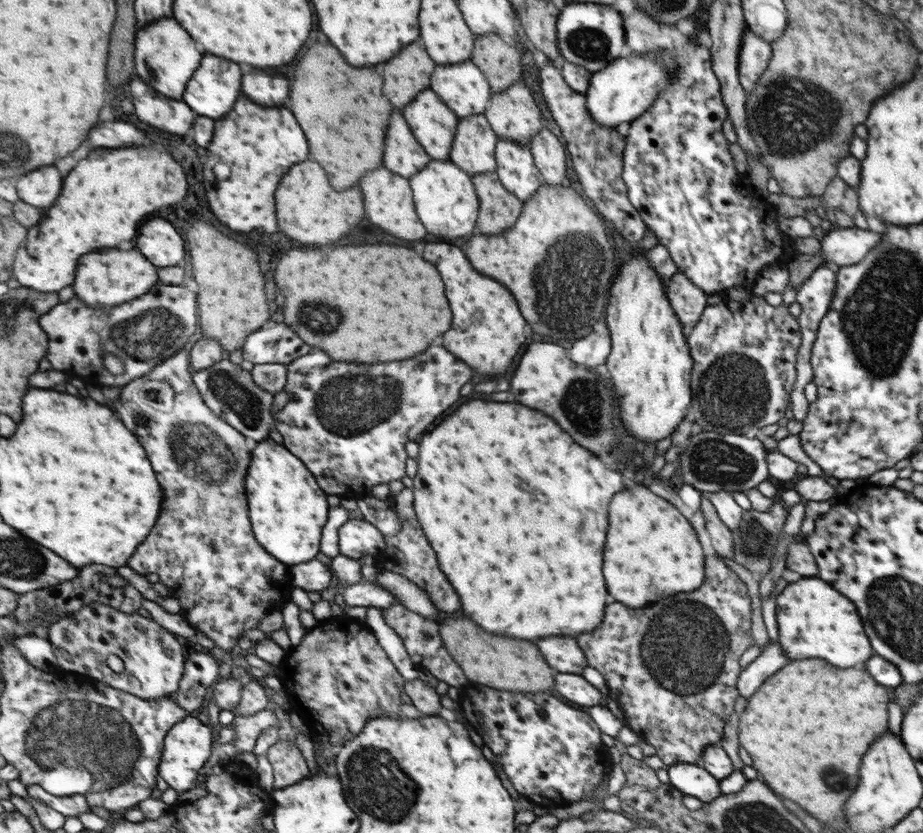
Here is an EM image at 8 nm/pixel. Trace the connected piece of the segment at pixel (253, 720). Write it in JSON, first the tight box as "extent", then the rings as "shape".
{"extent":[231,709,280,753],"shape":[[[266,709],[257,714],[236,717],[231,725],[236,735],[232,743],[237,753],[254,752],[255,744],[263,732],[280,726],[279,715],[278,712]]]}

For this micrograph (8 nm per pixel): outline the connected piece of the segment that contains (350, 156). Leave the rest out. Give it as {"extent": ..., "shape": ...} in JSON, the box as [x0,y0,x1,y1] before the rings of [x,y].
{"extent":[291,44,391,190],"shape":[[[315,44],[299,62],[293,80],[291,108],[313,144],[317,162],[329,168],[329,178],[337,190],[351,188],[367,170],[381,166],[383,134],[389,122],[391,104],[381,94],[381,76],[373,68],[355,68],[347,64],[341,52],[331,44]]]}

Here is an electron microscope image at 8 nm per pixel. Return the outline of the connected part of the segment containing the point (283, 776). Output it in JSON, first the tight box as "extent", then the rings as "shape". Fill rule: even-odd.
{"extent":[267,740,311,788],"shape":[[[280,740],[271,746],[267,754],[274,766],[276,788],[285,788],[311,776],[311,770],[299,751],[296,742]]]}

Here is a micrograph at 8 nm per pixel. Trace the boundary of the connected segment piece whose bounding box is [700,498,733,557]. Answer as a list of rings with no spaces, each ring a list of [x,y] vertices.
[[[702,498],[700,500],[700,511],[704,518],[704,527],[708,534],[710,550],[717,553],[720,557],[731,556],[732,532],[719,520],[709,499]]]

